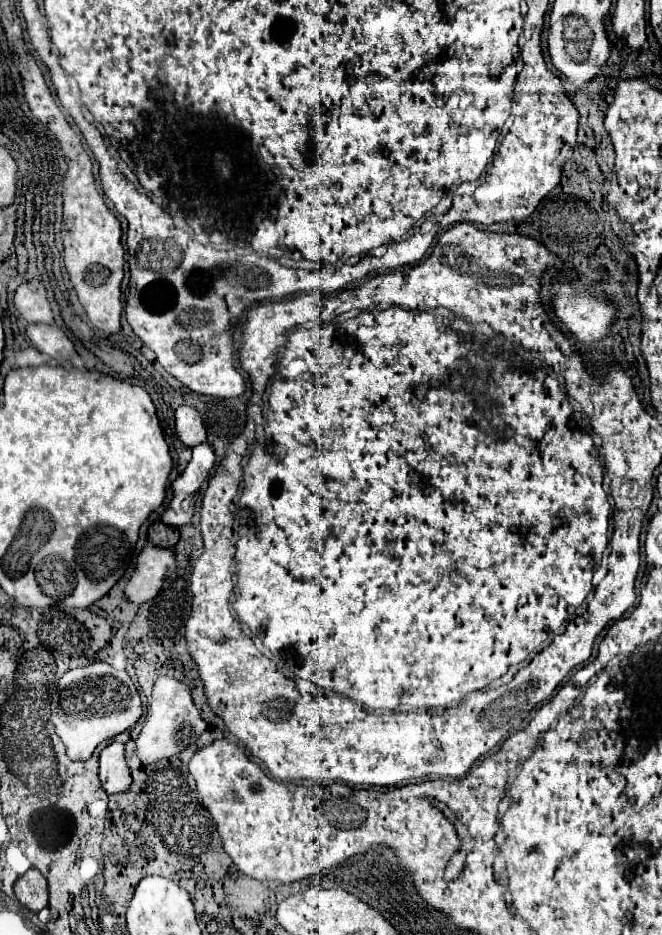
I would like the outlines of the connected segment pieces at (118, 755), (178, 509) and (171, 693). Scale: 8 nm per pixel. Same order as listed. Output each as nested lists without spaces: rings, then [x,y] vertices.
[[[114,741],[100,753],[100,781],[106,793],[122,793],[130,787],[132,777],[122,743]]]
[[[200,443],[192,449],[192,459],[184,473],[172,483],[174,499],[166,513],[162,513],[160,521],[170,527],[182,527],[190,523],[194,517],[194,505],[196,505],[196,493],[202,489],[204,481],[208,481],[210,471],[216,463],[214,449],[208,443]]]
[[[162,677],[154,681],[154,691],[148,703],[144,727],[138,735],[138,757],[144,763],[158,763],[160,759],[168,759],[180,751],[184,751],[194,739],[200,737],[202,731],[206,731],[206,723],[200,717],[200,711],[194,705],[194,699],[190,695],[190,687],[180,679]]]

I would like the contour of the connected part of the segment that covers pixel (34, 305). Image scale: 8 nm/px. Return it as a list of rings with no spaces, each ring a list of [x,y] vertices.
[[[26,281],[16,289],[14,305],[28,323],[54,325],[54,315],[48,303],[48,293],[40,281]]]

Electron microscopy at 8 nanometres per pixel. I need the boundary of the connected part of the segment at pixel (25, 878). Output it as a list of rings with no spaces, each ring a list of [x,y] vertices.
[[[24,873],[14,883],[14,893],[18,901],[34,913],[48,907],[48,883],[40,873]]]

